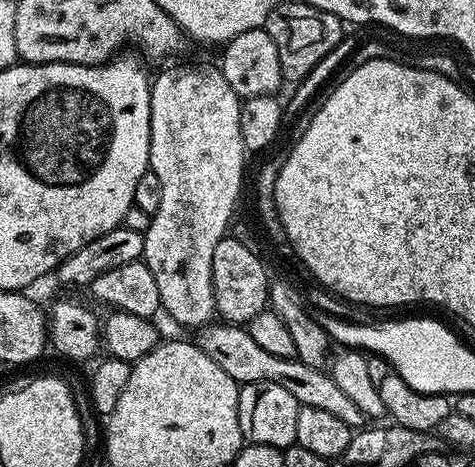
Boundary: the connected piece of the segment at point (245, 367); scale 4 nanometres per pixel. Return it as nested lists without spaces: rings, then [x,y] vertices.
[[[208,323],[198,330],[197,343],[235,382],[240,385],[249,382],[279,382],[281,386],[285,387],[285,391],[292,392],[293,397],[300,405],[320,407],[324,411],[332,412],[337,419],[352,427],[364,424],[365,418],[361,407],[357,407],[342,393],[340,387],[326,370],[305,365],[295,357],[275,356],[269,351],[262,350],[244,326],[230,323],[215,324]]]

